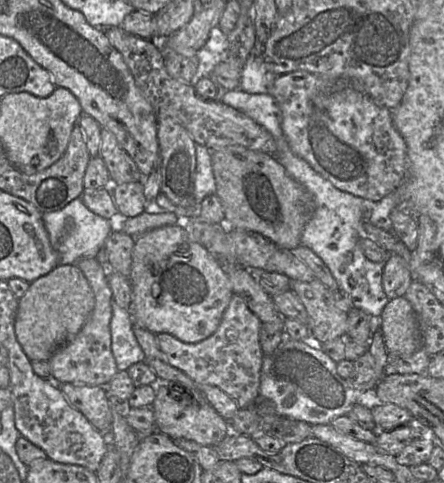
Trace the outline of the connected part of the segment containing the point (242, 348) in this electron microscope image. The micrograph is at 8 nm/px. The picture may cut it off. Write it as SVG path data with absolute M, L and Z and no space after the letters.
M234 294L223 313L217 330L208 338L197 343L185 343L171 334L156 334L157 343L169 364L184 372L196 385L211 385L220 388L230 396L239 409L254 406L260 398L260 376L263 363L263 352L260 345L260 319L249 309L245 300Z

